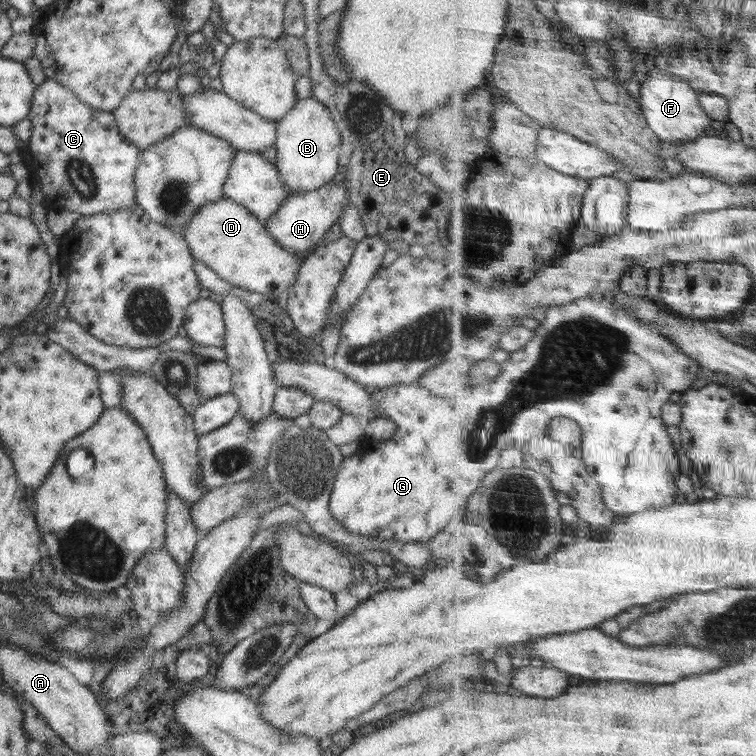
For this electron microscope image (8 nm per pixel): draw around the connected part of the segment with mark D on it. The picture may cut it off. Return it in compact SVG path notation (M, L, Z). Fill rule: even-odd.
M226 197L200 206L180 232L195 260L203 262L235 287L269 296L269 304L282 292L290 293L289 288L297 279L301 262L307 255L288 252L272 238L264 221Z

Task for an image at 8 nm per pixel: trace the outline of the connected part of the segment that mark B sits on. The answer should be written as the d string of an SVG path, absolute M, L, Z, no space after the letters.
M312 95L296 101L293 109L275 123L277 137L274 147L277 155L273 165L288 191L292 195L310 192L332 182L338 172L342 139L329 110Z

